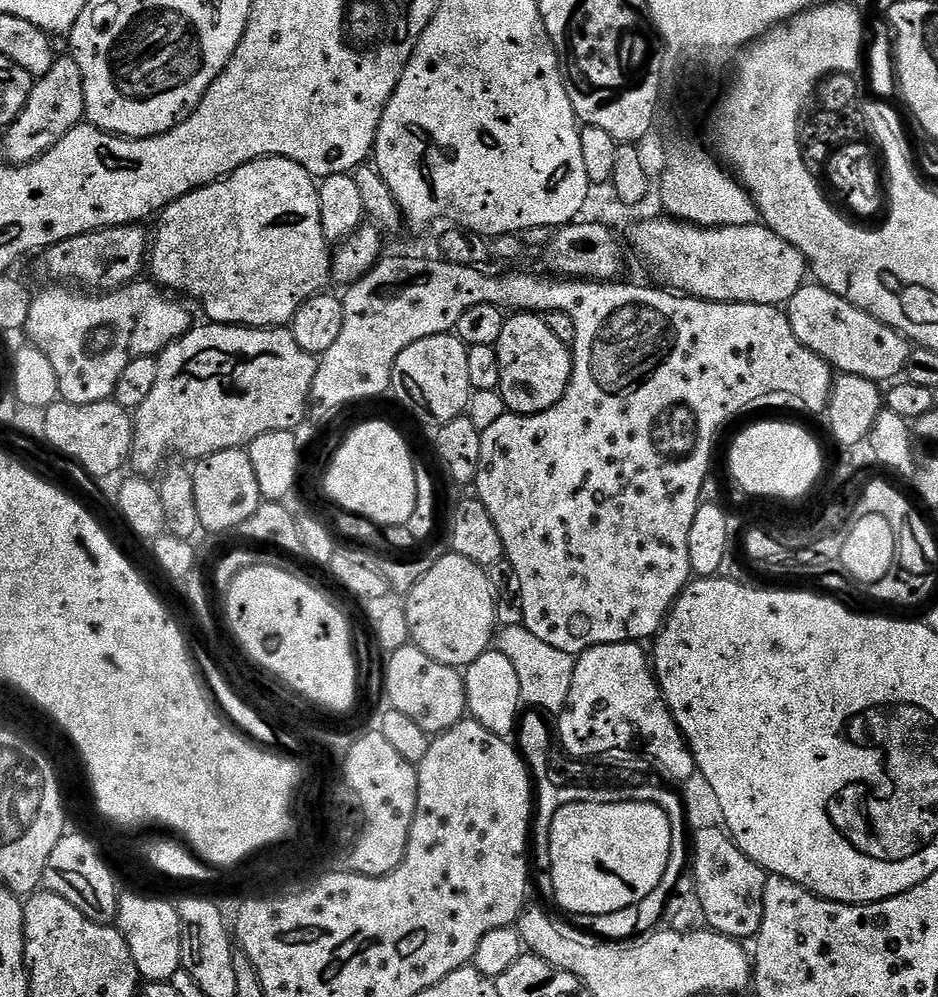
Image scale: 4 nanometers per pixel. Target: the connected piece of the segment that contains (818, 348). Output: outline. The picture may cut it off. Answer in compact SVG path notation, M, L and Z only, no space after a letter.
M806 282L800 287L798 294L788 300L786 315L790 330L794 330L794 338L831 364L837 373L858 374L877 382L892 382L908 367L909 341L866 310L826 290L821 284Z

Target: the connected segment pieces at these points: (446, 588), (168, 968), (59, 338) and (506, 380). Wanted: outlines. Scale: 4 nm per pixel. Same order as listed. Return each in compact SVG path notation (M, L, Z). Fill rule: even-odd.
M454 551L447 555L436 558L431 570L406 596L404 613L410 622L411 643L418 650L442 666L466 670L493 647L498 631L494 594L485 569Z
M128 892L119 897L116 905L116 924L130 946L130 958L145 981L171 981L172 976L181 971L182 926L176 913L176 904L168 900L155 900L152 896L139 896Z
M140 283L125 284L122 288L104 290L99 294L89 294L72 286L44 286L40 293L37 291L33 295L23 331L35 348L50 360L57 375L60 400L71 404L93 404L113 399L118 378L122 378L122 370L130 366L133 356L156 356L193 327L194 320L182 305L163 296L166 294L155 283Z
M516 312L504 322L496 343L499 364L499 393L505 409L518 416L533 416L552 408L564 397L572 377L572 353L546 326L541 315Z

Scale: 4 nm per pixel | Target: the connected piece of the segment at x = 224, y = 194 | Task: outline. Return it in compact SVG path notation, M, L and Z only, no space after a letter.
M268 156L265 160L255 160L244 164L224 179L216 180L213 184L208 184L204 188L199 188L178 198L159 213L158 219L155 221L155 223L157 222L156 232L154 228L154 235L150 240L150 272L152 268L153 276L151 279L165 289L173 288L176 292L185 292L186 295L193 296L200 303L201 310L208 315L205 317L214 324L238 324L242 328L283 328L291 325L296 311L312 296L321 295L327 289L324 287L330 284L332 275L334 252L322 230L322 214L318 206L319 197L320 190L317 181L305 168L298 166L298 162L290 162L281 156Z

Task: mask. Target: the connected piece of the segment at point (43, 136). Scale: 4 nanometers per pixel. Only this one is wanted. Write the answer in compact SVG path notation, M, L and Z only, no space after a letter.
M71 54L61 55L50 70L50 74L39 77L33 83L32 93L18 118L3 133L3 159L10 164L29 164L46 150L50 150L61 138L85 119L84 83L82 70Z

